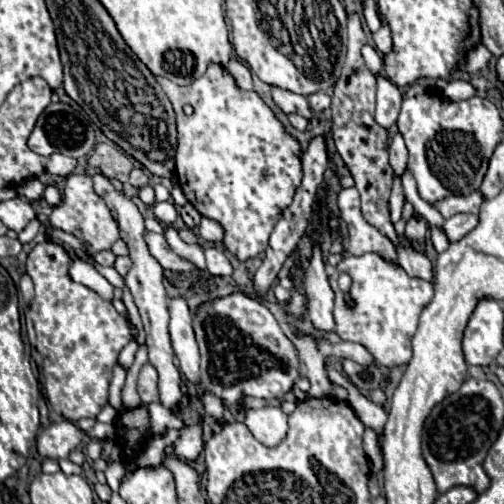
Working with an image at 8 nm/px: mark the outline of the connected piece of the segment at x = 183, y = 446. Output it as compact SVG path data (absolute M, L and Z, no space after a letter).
M202 424L196 426L184 426L180 438L174 442L174 450L178 450L180 458L196 460L202 450Z

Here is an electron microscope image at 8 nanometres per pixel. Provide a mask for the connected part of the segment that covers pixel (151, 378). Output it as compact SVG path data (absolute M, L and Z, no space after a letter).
M146 362L142 368L140 368L140 374L138 374L138 394L140 394L140 400L142 402L158 402L158 390L156 390L156 380L158 380L158 374L154 370L154 366L150 362Z

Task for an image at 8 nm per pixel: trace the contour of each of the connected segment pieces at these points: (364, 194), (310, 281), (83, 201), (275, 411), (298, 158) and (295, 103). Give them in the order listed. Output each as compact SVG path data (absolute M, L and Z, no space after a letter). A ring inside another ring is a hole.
M358 12L348 14L348 56L346 56L346 64L342 68L342 76L338 78L336 86L334 86L334 94L332 94L332 138L336 142L336 150L342 156L344 164L348 166L354 182L356 182L356 190L360 192L362 198L362 214L364 218L376 226L378 230L382 230L382 234L386 234L394 244L398 242L394 226L390 222L390 212L388 212L388 198L390 198L390 190L392 190L392 168L388 164L388 152L386 152L386 142L388 142L388 132L378 126L374 122L374 100L376 100L376 76L364 66L362 60L362 46L368 42L364 30L362 30L362 16Z
M320 250L318 254L314 254L310 270L306 270L306 294L310 294L310 320L314 328L318 328L320 332L334 332L334 292L328 284Z
M70 174L66 178L66 188L62 192L60 204L52 208L52 212L48 216L48 224L84 240L92 254L96 254L100 250L110 250L110 246L120 238L118 236L118 224L114 222L106 202L94 192L92 178L86 176L86 174L84 176Z
M260 408L260 410L246 410L244 424L254 434L258 442L268 448L276 448L284 442L288 434L288 416L280 408Z
M210 64L206 74L190 84L176 86L168 78L158 76L158 84L170 98L176 122L178 122L178 150L176 150L176 174L180 188L188 202L206 218L216 220L226 230L224 246L240 262L264 254L270 234L282 218L282 212L290 206L294 192L302 182L302 146L290 136L274 112L264 104L256 92L240 90L234 76L220 64ZM190 104L194 116L186 116L182 106Z
M270 86L272 90L272 98L276 102L276 106L284 112L284 114L292 114L292 112L298 112L300 116L304 118L312 118L312 112L308 108L308 102L304 96L300 94L294 94L294 92L288 92L288 90L282 90L278 86Z

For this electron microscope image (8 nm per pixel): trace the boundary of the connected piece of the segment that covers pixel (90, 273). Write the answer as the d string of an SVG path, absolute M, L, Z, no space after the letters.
M74 258L72 264L70 264L68 274L70 274L70 278L72 278L74 282L80 282L80 284L92 288L94 292L98 292L102 298L112 300L112 284L110 284L92 264Z

